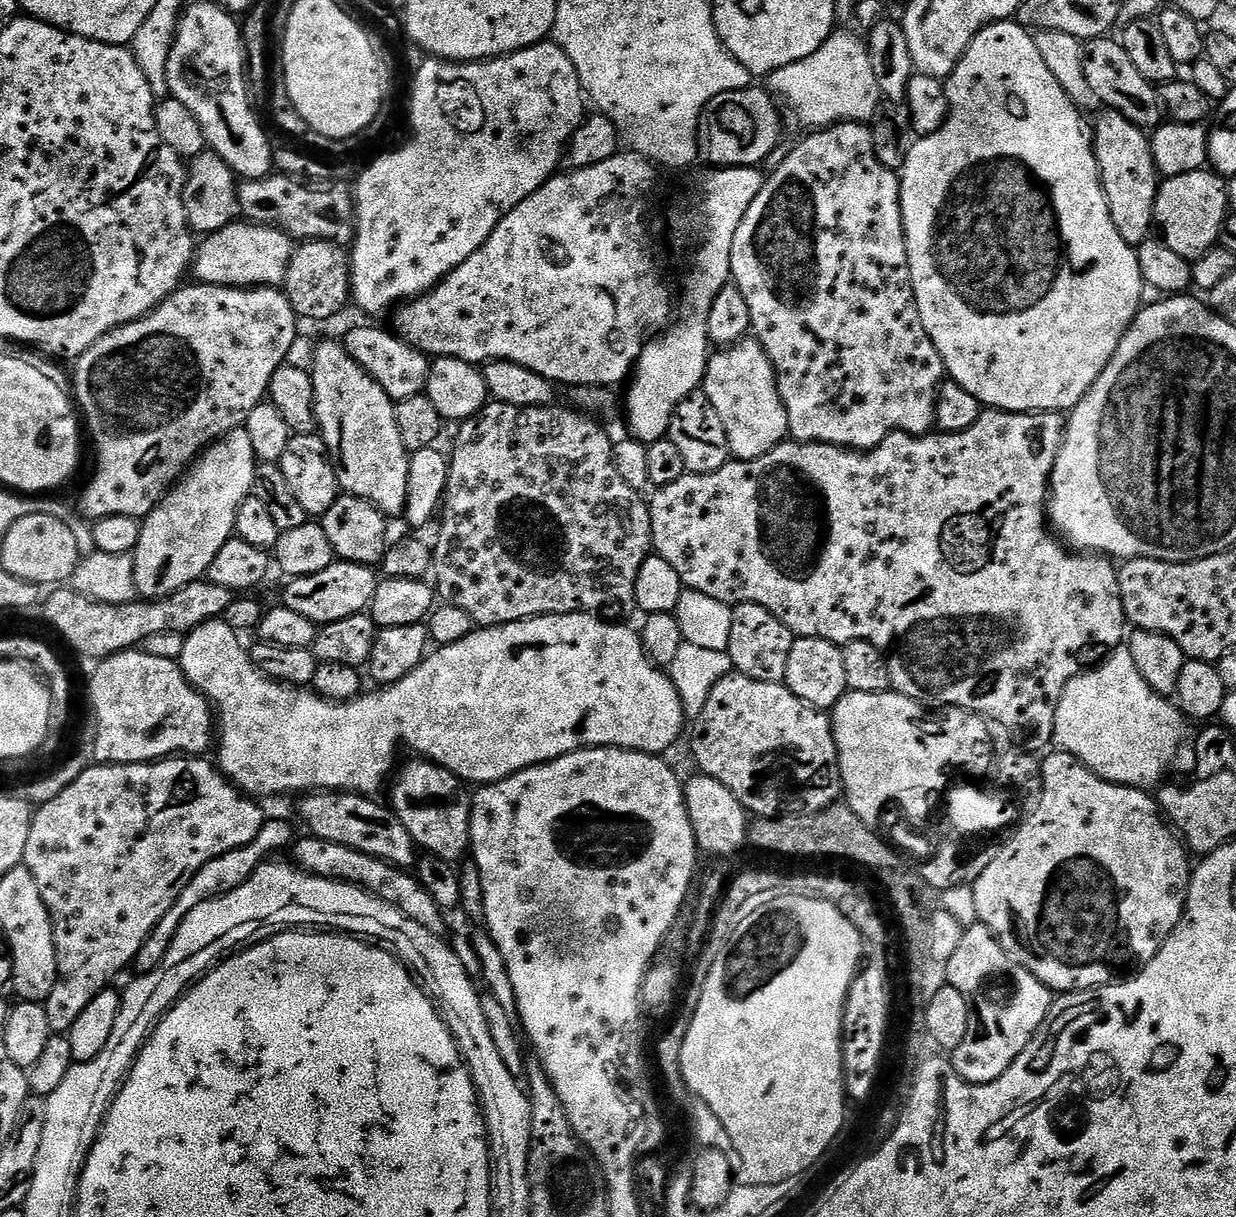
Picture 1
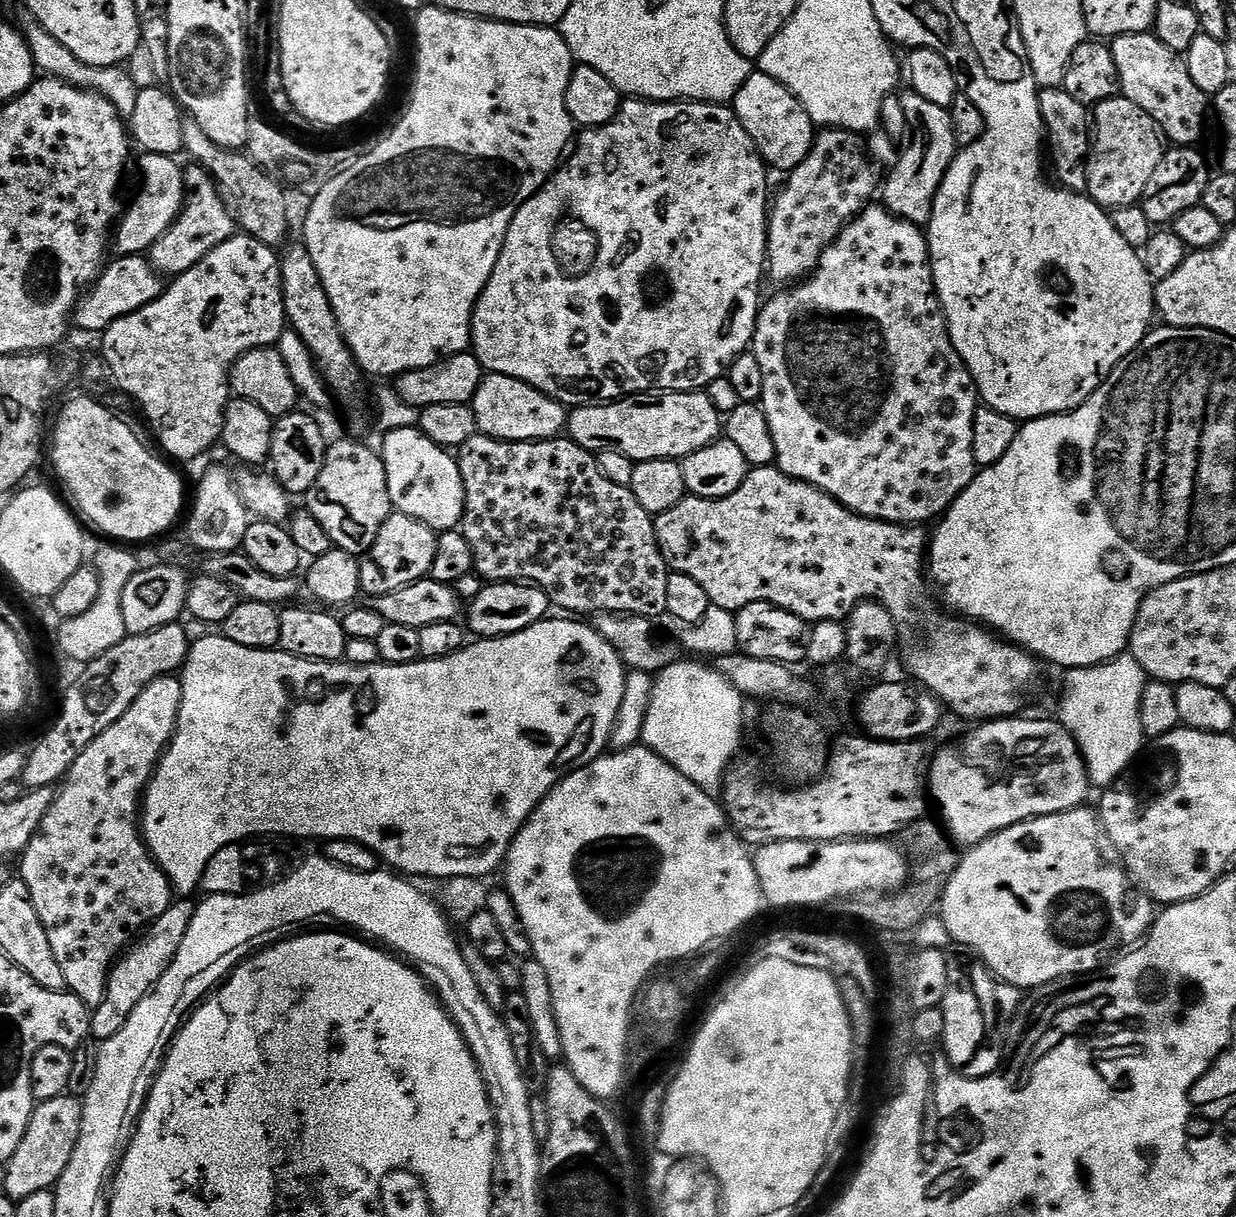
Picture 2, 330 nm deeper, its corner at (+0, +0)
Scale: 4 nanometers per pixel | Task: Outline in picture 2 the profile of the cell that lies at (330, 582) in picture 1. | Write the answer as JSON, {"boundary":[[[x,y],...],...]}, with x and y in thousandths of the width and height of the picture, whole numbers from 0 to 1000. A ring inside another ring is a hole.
{"boundary":[[[318,420],[307,433],[307,437],[301,443],[301,446],[290,458],[292,487],[294,490],[316,488],[316,485],[322,485],[322,482],[344,476],[350,467],[353,441],[354,438],[341,429]]]}

